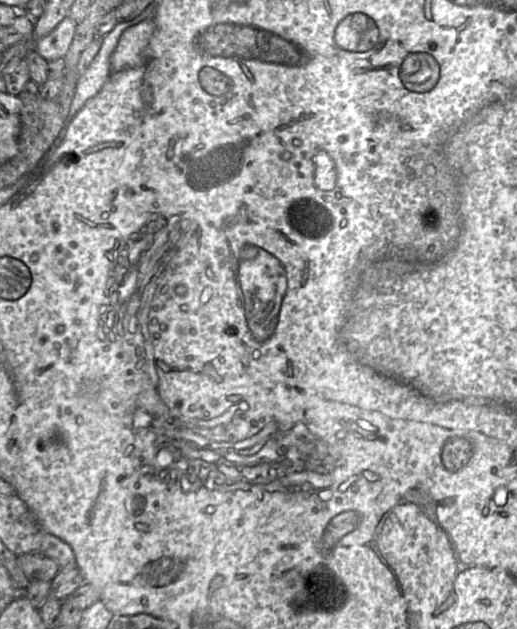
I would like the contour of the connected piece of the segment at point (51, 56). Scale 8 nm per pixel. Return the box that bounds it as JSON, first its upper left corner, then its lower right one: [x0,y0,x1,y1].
[35,17,77,62]

